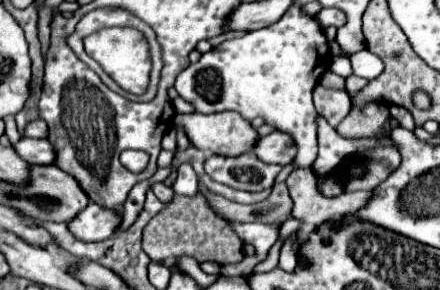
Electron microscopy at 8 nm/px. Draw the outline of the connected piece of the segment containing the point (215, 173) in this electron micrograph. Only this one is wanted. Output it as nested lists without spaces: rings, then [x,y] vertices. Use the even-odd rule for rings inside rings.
[[[244,153],[238,157],[210,155],[204,163],[206,173],[228,187],[242,191],[264,191],[274,185],[280,165],[268,165],[260,161],[254,153]]]

